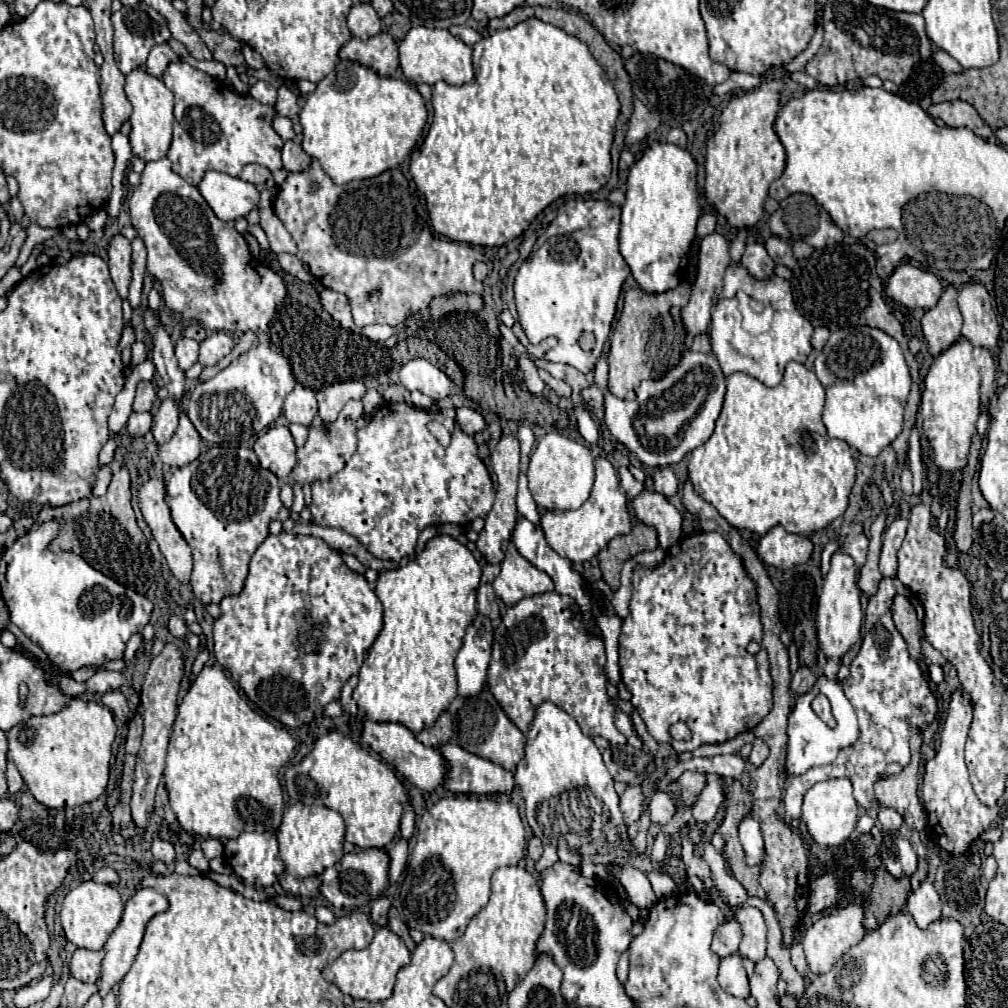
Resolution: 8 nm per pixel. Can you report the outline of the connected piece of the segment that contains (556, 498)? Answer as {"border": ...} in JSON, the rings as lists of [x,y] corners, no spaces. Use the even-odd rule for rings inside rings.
{"border":[[[557,430],[547,432],[539,440],[535,452],[531,454],[531,462],[529,462],[529,470],[527,470],[529,492],[535,500],[535,504],[545,510],[579,508],[591,494],[591,486],[595,480],[593,460],[595,458],[591,456],[591,450],[585,444],[581,444]]]}

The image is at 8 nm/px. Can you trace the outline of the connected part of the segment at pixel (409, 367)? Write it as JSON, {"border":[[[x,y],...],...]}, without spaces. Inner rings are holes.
{"border":[[[409,360],[399,370],[399,380],[407,390],[419,390],[433,400],[443,400],[451,392],[451,380],[427,360]]]}

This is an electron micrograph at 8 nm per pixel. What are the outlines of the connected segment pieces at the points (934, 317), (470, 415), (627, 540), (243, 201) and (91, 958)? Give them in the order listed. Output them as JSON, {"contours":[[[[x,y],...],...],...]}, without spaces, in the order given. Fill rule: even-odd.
{"contours":[[[[947,286],[939,302],[921,318],[923,336],[931,356],[937,356],[961,336],[961,324],[963,318],[957,308],[957,290],[953,286]]],[[[459,408],[459,410],[457,410],[457,424],[459,424],[459,428],[461,428],[465,434],[469,434],[469,436],[485,430],[485,420],[483,420],[483,416],[481,416],[479,412],[471,410],[471,408]]],[[[643,522],[635,524],[631,528],[631,534],[623,534],[623,538],[613,538],[599,554],[599,568],[603,572],[603,580],[611,586],[611,590],[619,588],[619,572],[621,566],[633,558],[635,554],[643,550],[655,550],[659,546],[657,542],[657,530],[653,526],[647,526]]],[[[207,170],[197,188],[215,216],[223,222],[247,216],[247,212],[259,204],[259,192],[253,184],[217,170]]],[[[85,948],[75,950],[71,960],[71,976],[81,982],[97,982],[103,962],[103,950],[91,952]]]]}

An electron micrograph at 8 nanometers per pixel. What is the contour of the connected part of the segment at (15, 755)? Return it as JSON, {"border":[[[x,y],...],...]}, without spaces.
{"border":[[[73,698],[69,708],[51,716],[33,716],[7,734],[7,756],[15,762],[29,792],[47,808],[81,806],[97,800],[109,782],[109,760],[117,726],[107,706]]]}

